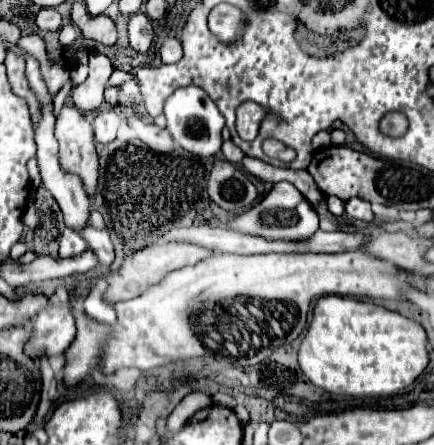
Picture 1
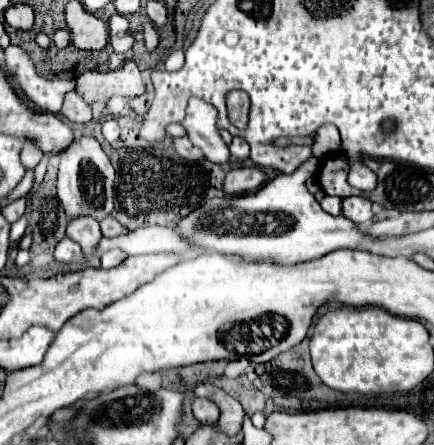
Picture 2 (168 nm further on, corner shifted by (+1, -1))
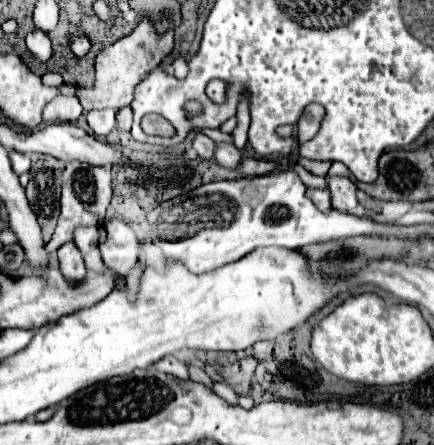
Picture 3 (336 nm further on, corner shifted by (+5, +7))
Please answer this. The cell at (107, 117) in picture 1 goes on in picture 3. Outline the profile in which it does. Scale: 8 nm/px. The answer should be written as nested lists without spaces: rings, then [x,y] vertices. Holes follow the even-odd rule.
[[[109,108],[89,111],[86,114],[86,120],[88,125],[92,126],[90,129],[99,137],[106,137],[106,134],[108,135],[116,126],[115,112]],[[112,124],[114,124],[113,128]]]

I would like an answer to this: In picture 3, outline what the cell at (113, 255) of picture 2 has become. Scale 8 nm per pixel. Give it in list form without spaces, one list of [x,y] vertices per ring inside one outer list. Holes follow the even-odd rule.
[[[106,218],[100,230],[100,252],[102,260],[108,268],[112,268],[118,276],[128,276],[130,270],[138,264],[140,242],[132,228],[118,218]]]

